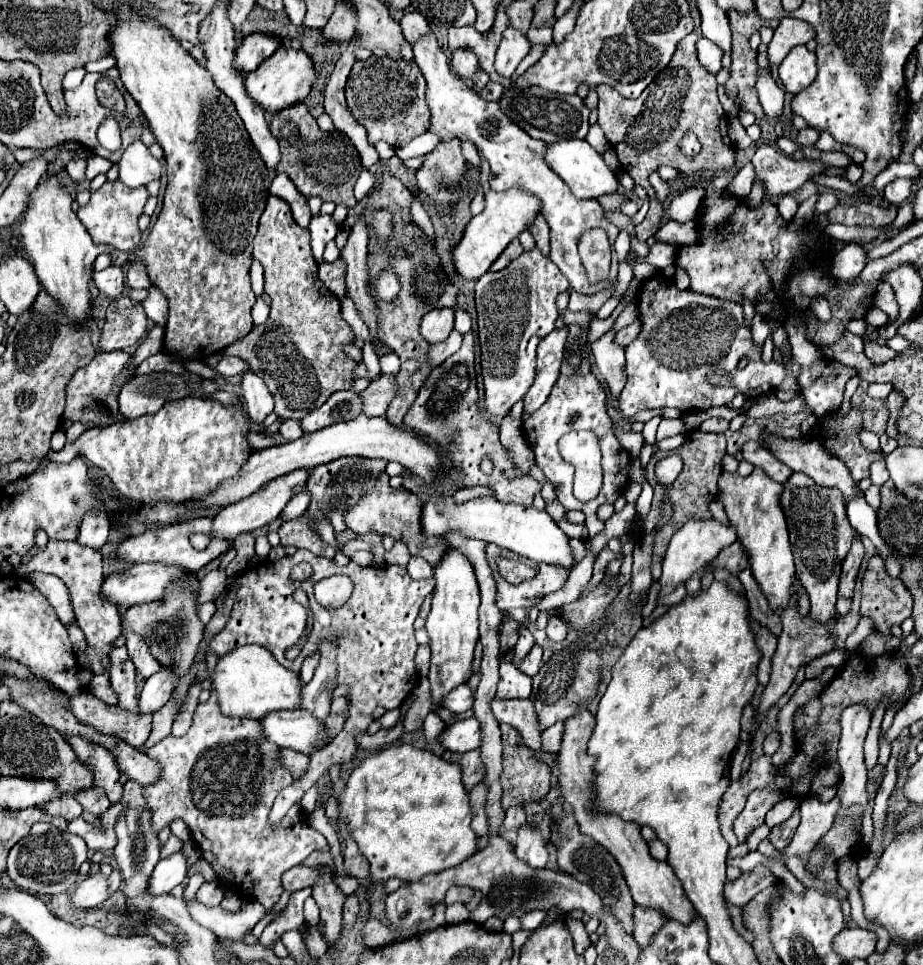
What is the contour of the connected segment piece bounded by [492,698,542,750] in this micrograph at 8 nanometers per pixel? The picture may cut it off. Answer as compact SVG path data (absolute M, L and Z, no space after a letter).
M494 698L492 700L492 714L496 716L498 722L506 722L514 726L522 738L524 744L532 750L540 750L540 736L542 732L538 730L538 716L534 714L534 704L530 700L518 700L518 698Z

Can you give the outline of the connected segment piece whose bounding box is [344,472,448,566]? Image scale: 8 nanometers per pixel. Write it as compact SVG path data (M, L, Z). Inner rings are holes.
M380 474L376 486L366 492L354 506L348 506L346 512L344 512L344 522L346 526L356 532L358 536L360 534L366 534L366 532L374 532L378 536L390 536L394 538L396 542L404 542L410 550L412 556L422 556L426 558L432 566L436 562L440 562L442 554L446 552L446 542L440 540L440 538L422 538L422 530L418 530L418 514L422 512L422 502L416 494L408 492L406 488L392 488L388 484L388 474Z

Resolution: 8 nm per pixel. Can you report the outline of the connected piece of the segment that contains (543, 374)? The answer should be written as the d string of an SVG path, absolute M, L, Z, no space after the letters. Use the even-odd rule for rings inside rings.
M560 328L560 330L550 332L538 344L538 378L536 378L534 386L528 390L528 394L524 396L524 412L526 414L536 412L546 402L546 398L558 378L558 372L560 372L566 336L568 336L568 330Z

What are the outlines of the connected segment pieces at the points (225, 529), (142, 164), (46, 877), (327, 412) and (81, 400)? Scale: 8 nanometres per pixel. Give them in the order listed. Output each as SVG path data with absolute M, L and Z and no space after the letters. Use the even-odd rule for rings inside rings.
M294 470L282 478L274 478L274 482L268 482L266 486L262 486L260 490L256 490L250 498L244 498L236 504L230 504L228 508L224 508L218 516L214 516L212 520L212 536L216 538L224 538L228 542L232 542L236 536L244 534L244 532L254 532L270 522L274 522L280 512L284 510L284 506L290 502L292 498L292 488L306 482L308 478L308 470Z
M140 139L126 148L118 166L120 166L120 180L130 188L146 186L148 182L158 180L162 172L160 162L148 152L148 148Z
M38 822L32 826L32 830L14 844L14 848L8 854L8 876L16 886L22 890L34 894L34 896L52 896L60 892L72 890L78 878L78 868L88 858L88 848L82 838L74 834L66 834L52 824Z
M342 390L342 392L334 392L320 408L306 414L300 420L300 426L304 432L316 432L330 424L356 418L360 412L362 412L362 404L358 394L352 390Z
M100 352L94 356L94 360L80 368L70 384L66 386L68 396L66 396L66 412L64 420L66 422L82 422L86 428L104 428L114 422L124 422L126 418L118 410L118 392L114 392L116 378L120 374L128 374L126 382L130 382L136 376L136 368L132 368L132 358L126 352Z

